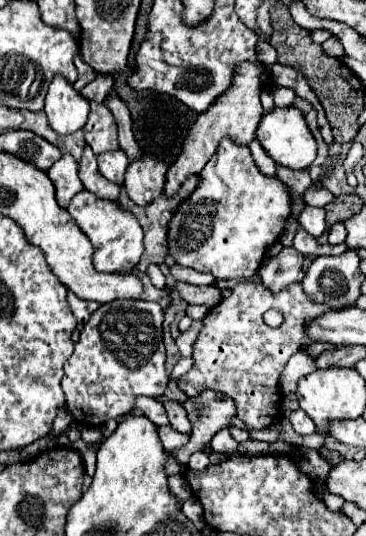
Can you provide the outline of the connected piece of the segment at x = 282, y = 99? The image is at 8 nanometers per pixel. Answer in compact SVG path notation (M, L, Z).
M278 87L274 92L274 103L275 106L280 108L291 106L295 101L295 93L292 89L285 87Z

